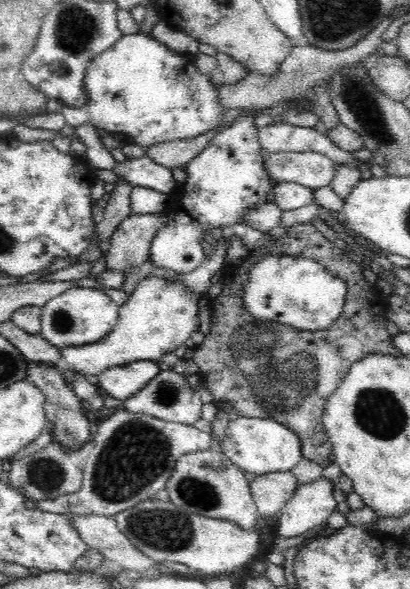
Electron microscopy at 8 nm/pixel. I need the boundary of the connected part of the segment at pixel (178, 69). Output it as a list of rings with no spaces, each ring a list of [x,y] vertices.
[[[140,32],[123,35],[88,65],[84,78],[88,103],[84,107],[63,106],[60,112],[66,123],[74,128],[90,125],[105,130],[110,135],[126,136],[126,143],[140,145],[145,149],[158,143],[192,140],[218,130],[225,119],[227,109],[219,101],[221,83],[215,76],[201,75],[197,72],[192,57],[168,49],[153,37]]]

